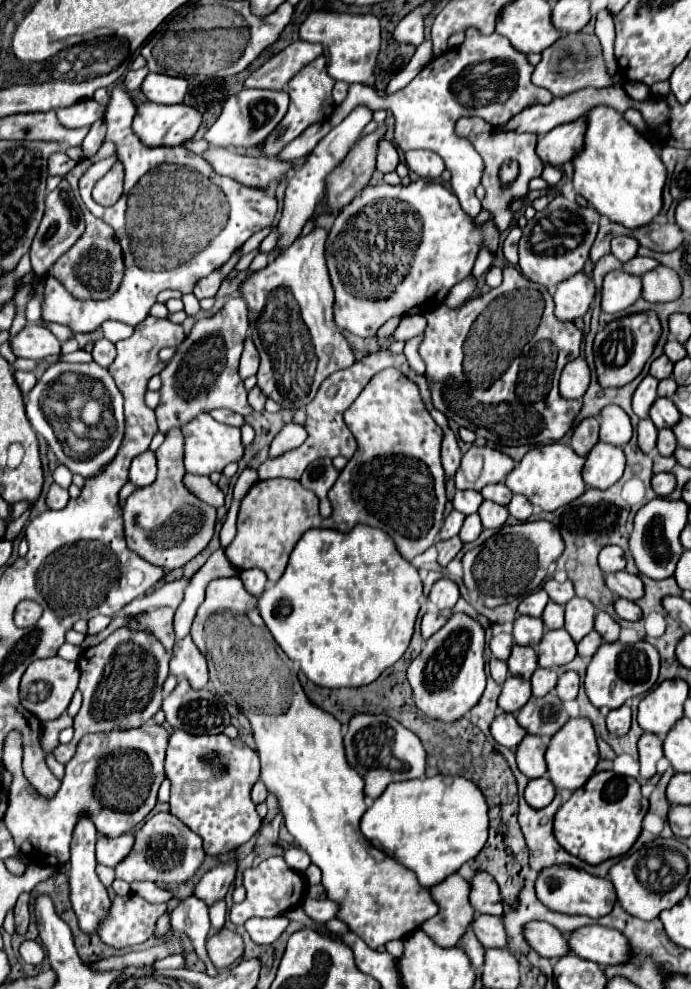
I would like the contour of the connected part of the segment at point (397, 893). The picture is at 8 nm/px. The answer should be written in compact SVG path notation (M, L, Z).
M300 682L292 692L292 704L282 714L262 714L262 712L246 712L252 722L254 740L258 744L258 754L262 762L260 780L266 784L270 792L278 796L280 810L286 820L288 832L294 836L296 844L310 856L312 864L322 870L322 886L326 890L328 900L338 904L336 918L342 920L350 932L358 934L372 950L384 946L390 940L404 940L412 932L416 932L428 918L432 918L438 910L436 902L432 902L432 894L428 888L422 888L416 882L416 876L400 866L394 858L388 858L384 852L372 848L368 840L360 832L360 818L366 812L364 802L364 780L346 760L344 742L340 722L314 706Z

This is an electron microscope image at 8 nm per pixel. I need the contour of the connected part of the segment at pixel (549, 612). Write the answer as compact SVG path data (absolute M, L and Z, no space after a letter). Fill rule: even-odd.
M550 600L548 606L546 606L546 610L544 610L544 614L542 614L542 620L544 620L546 630L562 628L564 626L564 606Z

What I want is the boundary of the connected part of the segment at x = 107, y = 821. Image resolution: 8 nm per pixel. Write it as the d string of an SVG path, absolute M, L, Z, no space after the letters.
M158 724L112 730L112 746L110 732L86 734L66 766L60 790L54 798L44 798L22 774L22 734L10 732L6 739L14 740L6 740L8 746L3 750L3 765L13 780L4 822L16 848L36 864L62 866L70 860L70 840L80 816L92 818L98 834L106 838L116 838L136 828L156 806L158 788L166 778L164 763L168 738L164 726Z

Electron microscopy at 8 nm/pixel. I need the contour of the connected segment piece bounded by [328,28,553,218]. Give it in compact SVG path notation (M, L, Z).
M468 28L462 46L450 48L438 58L434 58L406 88L394 92L392 96L378 96L374 88L360 84L350 86L346 100L336 106L328 122L332 128L338 126L356 106L368 106L370 110L390 108L396 118L396 144L404 152L416 148L436 152L452 174L452 192L458 196L462 208L472 218L476 218L482 206L474 190L480 184L484 162L467 139L456 135L456 120L462 116L478 116L486 122L502 126L530 104L550 103L553 95L546 88L532 84L532 72L534 66L526 62L526 54L512 48L508 38L500 34L484 36L476 28Z

